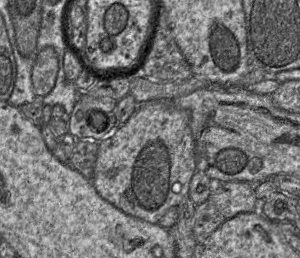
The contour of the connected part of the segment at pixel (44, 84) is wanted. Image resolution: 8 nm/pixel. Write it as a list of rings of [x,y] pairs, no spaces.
[[[51,46],[40,50],[32,68],[32,85],[37,96],[47,95],[55,85],[58,56]]]

